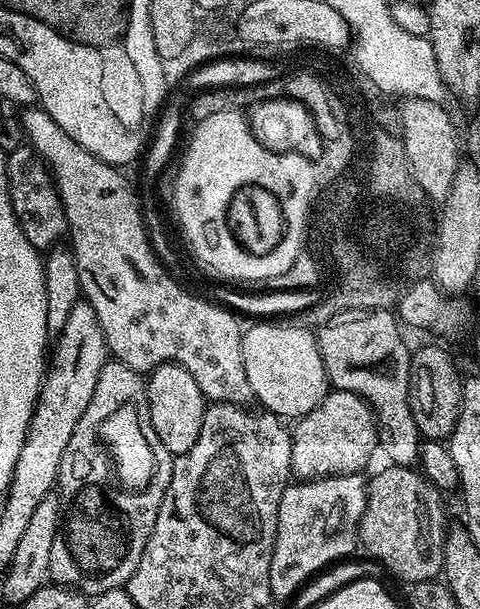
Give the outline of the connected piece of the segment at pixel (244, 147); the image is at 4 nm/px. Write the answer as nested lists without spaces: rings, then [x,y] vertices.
[[[237,110],[214,113],[209,119],[201,120],[197,123],[194,129],[196,129],[195,135],[192,136],[191,143],[188,144],[187,151],[183,154],[183,163],[179,166],[179,175],[174,175],[173,178],[175,214],[179,217],[179,226],[183,229],[183,234],[187,237],[187,242],[191,245],[192,252],[213,273],[220,274],[223,278],[232,278],[235,282],[257,282],[257,284],[263,284],[267,278],[285,273],[289,268],[293,267],[293,262],[305,250],[303,241],[307,238],[307,221],[311,218],[311,205],[315,202],[315,170],[311,167],[314,166],[312,159],[300,154],[278,154],[269,148],[265,148],[253,136],[246,117]]]

